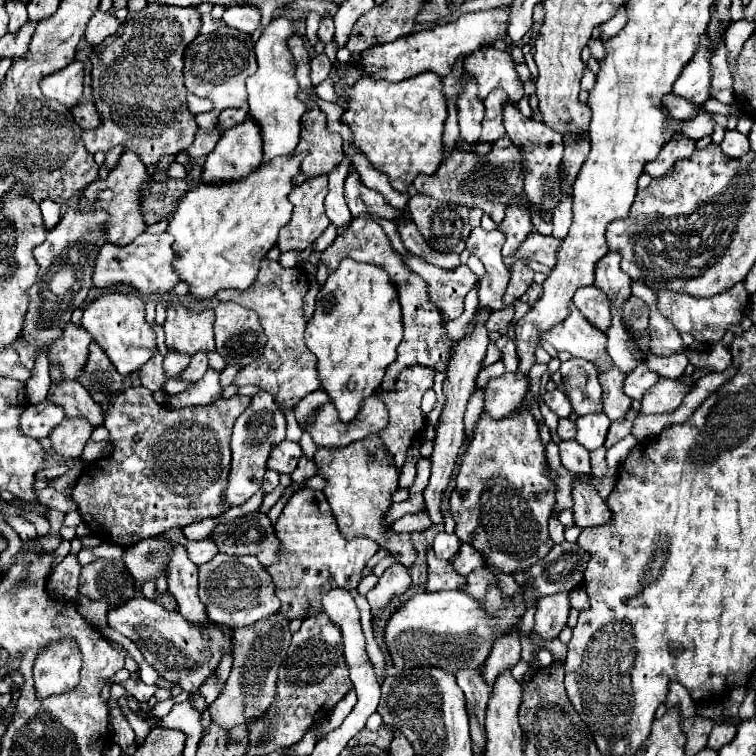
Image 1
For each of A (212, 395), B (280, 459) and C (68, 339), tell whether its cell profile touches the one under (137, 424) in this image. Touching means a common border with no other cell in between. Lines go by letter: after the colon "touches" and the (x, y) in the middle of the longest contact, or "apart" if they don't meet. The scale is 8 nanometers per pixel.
A: touches (193, 405)
B: apart
C: touches (86, 360)

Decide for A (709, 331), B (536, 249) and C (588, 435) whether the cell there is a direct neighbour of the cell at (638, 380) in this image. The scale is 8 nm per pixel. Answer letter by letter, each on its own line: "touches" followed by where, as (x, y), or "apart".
A: apart
B: apart
C: apart

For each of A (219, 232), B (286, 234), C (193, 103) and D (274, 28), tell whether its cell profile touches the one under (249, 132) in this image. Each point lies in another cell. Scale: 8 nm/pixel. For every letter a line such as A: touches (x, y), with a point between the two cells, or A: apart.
A: touches (245, 174)
B: apart
C: apart
D: touches (261, 133)

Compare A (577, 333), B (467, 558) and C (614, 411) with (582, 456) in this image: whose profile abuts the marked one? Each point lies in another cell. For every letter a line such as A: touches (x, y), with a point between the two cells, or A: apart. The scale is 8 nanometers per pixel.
A: apart
B: apart
C: apart

